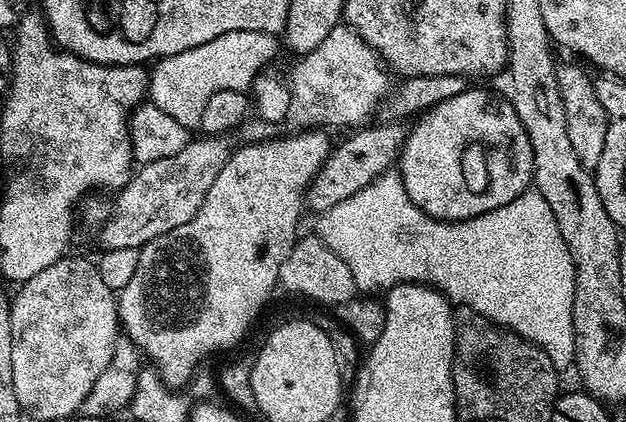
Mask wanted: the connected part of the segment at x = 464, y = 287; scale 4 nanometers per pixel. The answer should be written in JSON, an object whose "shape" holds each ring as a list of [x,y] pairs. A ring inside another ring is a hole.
{"shape":[[[389,172],[378,176],[360,192],[354,192],[350,200],[334,204],[334,208],[327,210],[319,222],[318,237],[335,254],[342,256],[342,260],[346,260],[346,268],[350,268],[354,276],[357,291],[387,292],[404,282],[434,286],[456,306],[468,306],[505,331],[542,347],[558,368],[573,365],[574,260],[566,248],[566,240],[562,240],[562,232],[558,232],[550,204],[542,200],[535,188],[525,190],[510,200],[510,204],[494,208],[482,216],[461,222],[443,222],[422,212],[422,208],[418,208],[418,204],[406,196],[399,173]]]}

